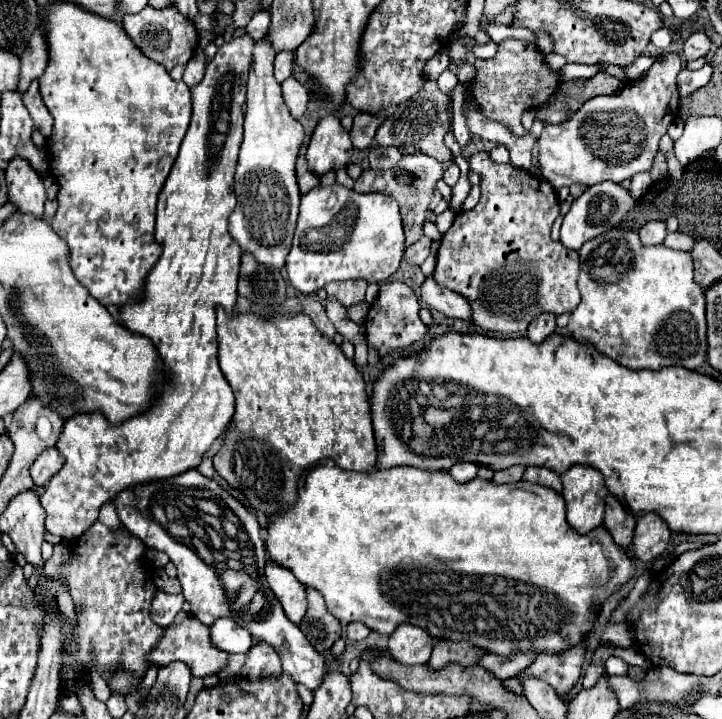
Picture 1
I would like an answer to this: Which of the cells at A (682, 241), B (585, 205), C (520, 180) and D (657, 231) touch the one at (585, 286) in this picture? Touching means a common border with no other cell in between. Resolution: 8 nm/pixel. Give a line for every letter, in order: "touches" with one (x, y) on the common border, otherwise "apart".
A: touches (673, 248)
B: touches (595, 236)
C: touches (576, 282)
D: touches (646, 245)

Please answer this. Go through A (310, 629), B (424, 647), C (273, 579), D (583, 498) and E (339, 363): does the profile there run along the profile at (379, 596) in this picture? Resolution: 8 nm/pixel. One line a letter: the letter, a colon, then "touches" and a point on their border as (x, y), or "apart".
A: touches (324, 603)
B: touches (416, 626)
C: touches (288, 570)
D: touches (567, 519)
E: touches (314, 465)

